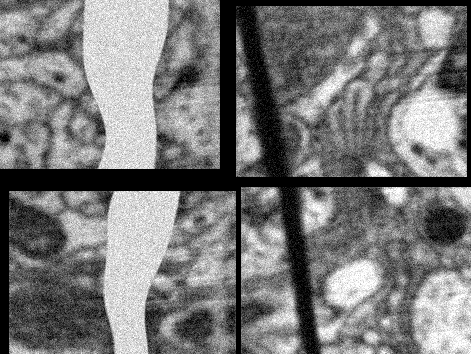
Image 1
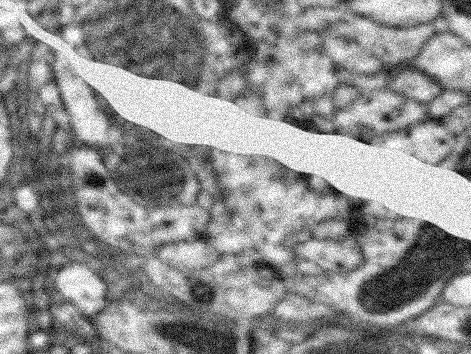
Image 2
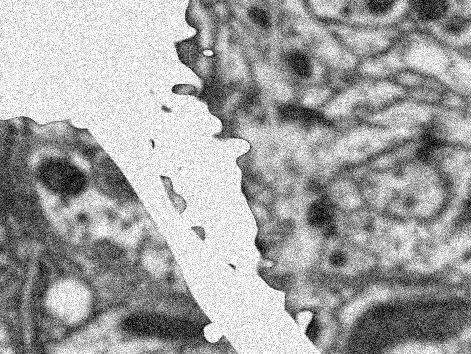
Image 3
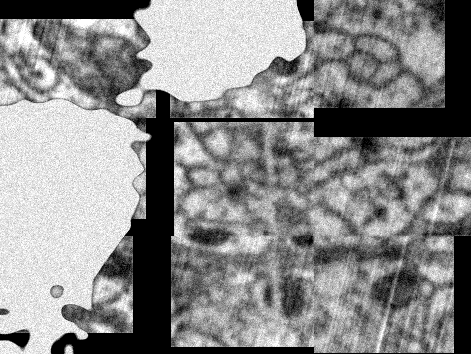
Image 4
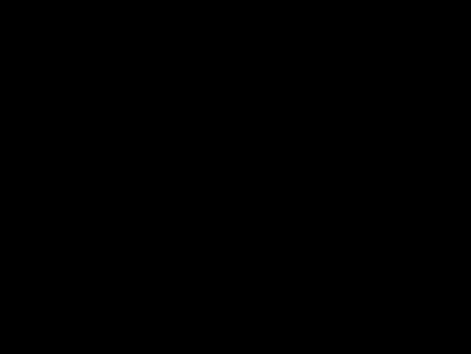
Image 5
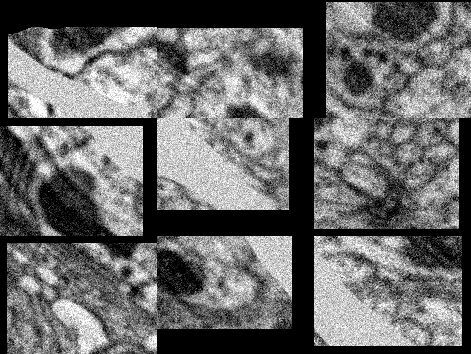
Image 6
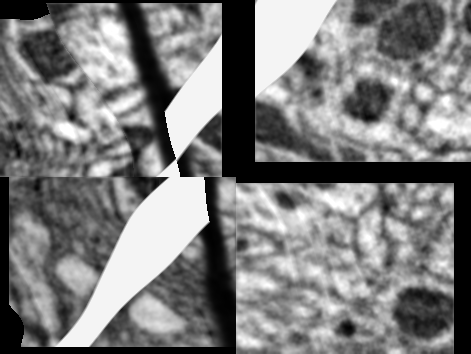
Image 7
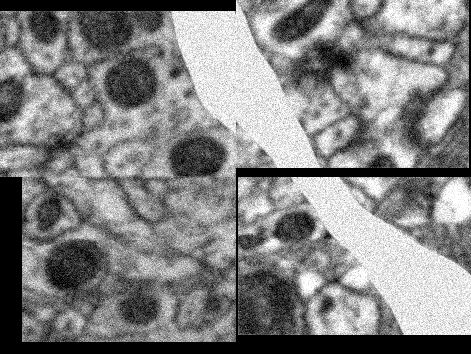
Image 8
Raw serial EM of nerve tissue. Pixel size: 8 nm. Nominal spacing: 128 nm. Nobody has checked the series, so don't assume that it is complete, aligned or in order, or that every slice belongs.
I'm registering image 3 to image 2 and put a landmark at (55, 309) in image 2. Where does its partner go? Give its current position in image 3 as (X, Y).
(52, 336)

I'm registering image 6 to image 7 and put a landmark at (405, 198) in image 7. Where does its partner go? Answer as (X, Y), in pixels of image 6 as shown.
(401, 142)

